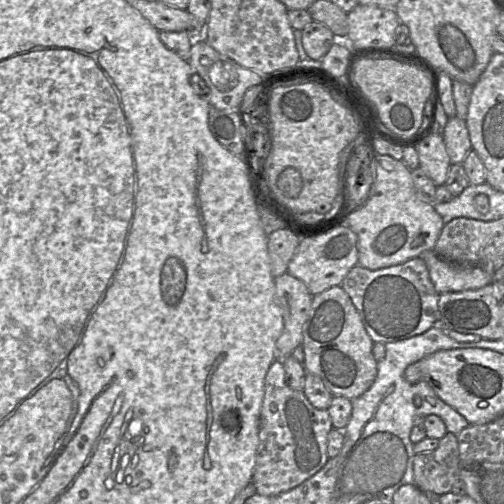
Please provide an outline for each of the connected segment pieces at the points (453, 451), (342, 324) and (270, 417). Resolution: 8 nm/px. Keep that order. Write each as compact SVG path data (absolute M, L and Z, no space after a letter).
M447 432L434 451L414 456L414 485L430 496L465 495L461 468L457 437Z
M341 286L313 296L303 331L303 365L307 373L322 380L333 396L354 400L372 386L378 365L373 355L373 344L359 312Z
M275 359L265 376L261 406L259 445L251 482L256 493L276 496L300 485L316 474L329 460L328 434L333 429L327 410L315 408L303 390L293 390L285 382L282 359Z

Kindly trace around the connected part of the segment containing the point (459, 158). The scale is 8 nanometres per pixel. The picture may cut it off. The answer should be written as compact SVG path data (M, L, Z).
M449 117L442 134L452 164L462 164L472 150L472 144L465 119Z

